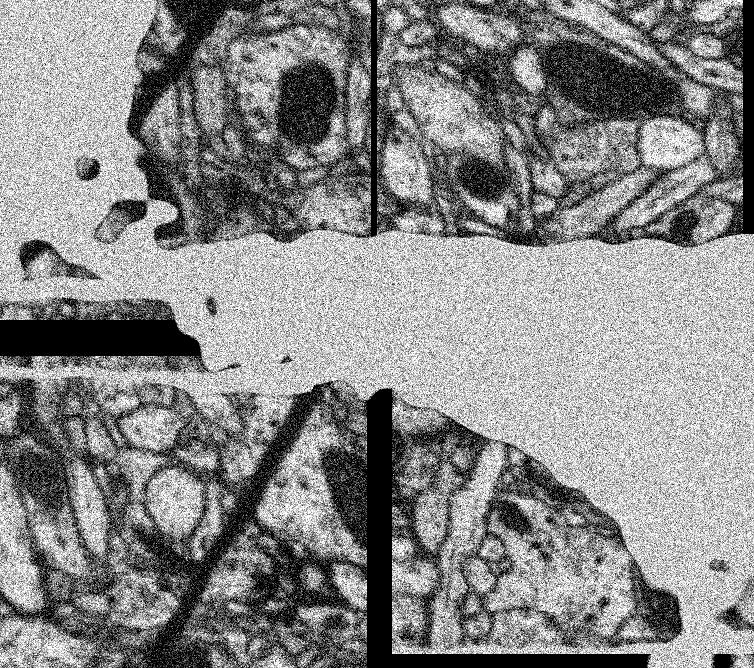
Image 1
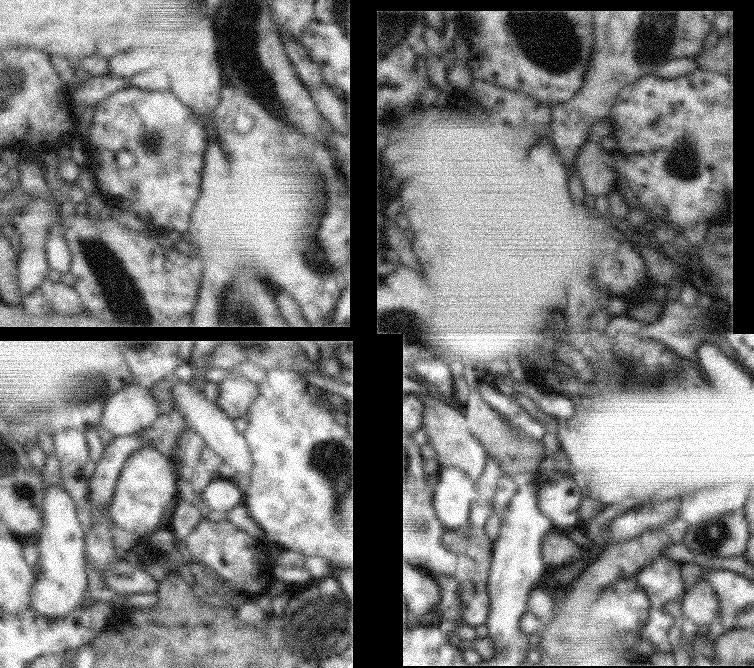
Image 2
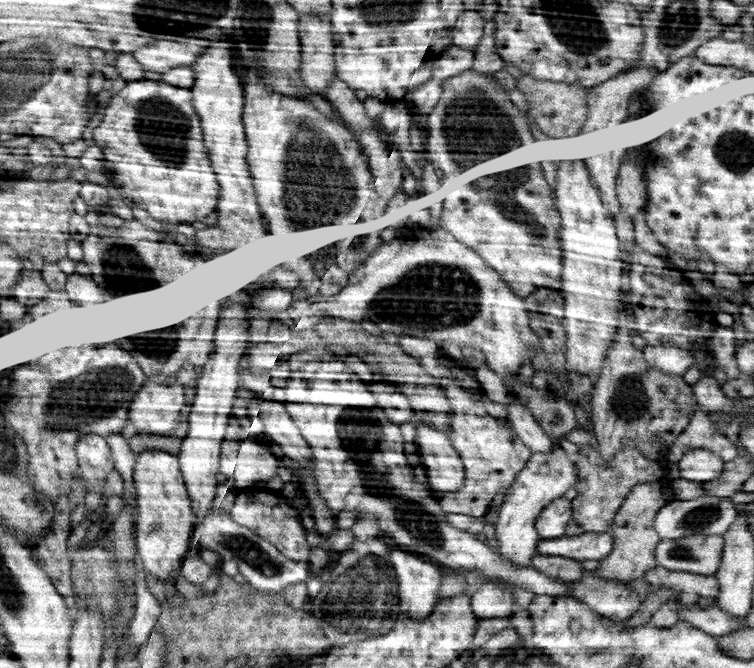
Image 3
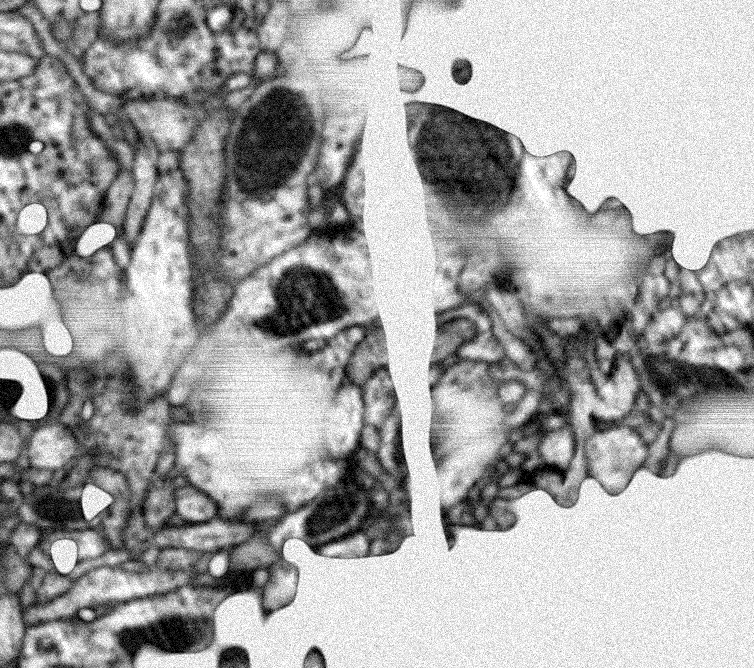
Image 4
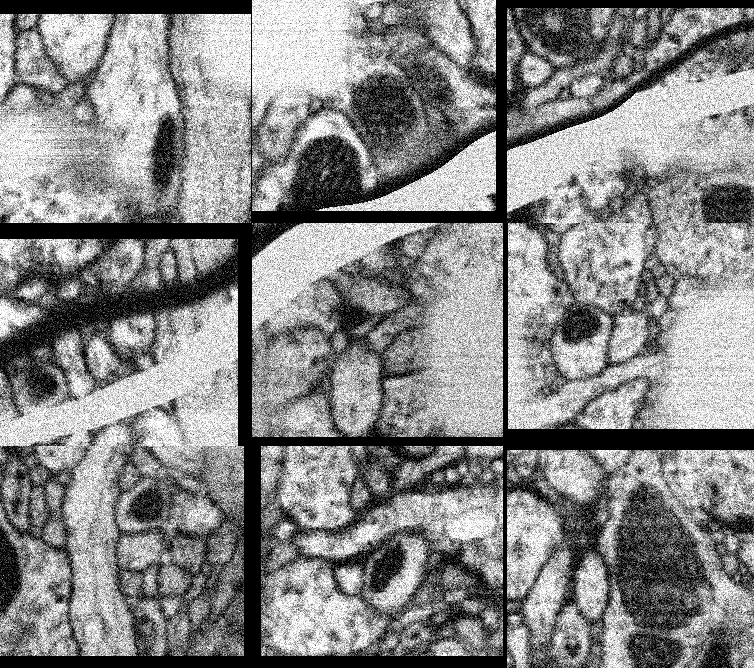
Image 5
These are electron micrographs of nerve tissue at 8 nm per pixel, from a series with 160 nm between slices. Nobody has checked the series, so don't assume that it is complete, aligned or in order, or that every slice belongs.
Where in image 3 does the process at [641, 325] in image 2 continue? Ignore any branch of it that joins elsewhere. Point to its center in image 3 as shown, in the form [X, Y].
[671, 359]

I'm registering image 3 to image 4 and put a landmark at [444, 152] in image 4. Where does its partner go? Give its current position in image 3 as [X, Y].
[333, 187]

